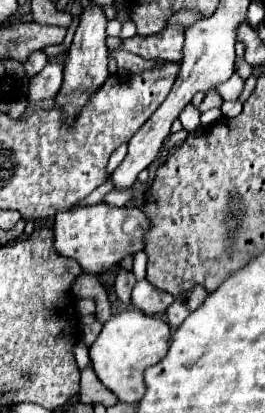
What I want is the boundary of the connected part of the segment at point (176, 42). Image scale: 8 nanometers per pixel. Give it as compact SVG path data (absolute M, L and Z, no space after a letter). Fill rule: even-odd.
M166 27L156 35L134 35L122 43L120 49L132 51L144 59L180 61L184 43L184 27Z

